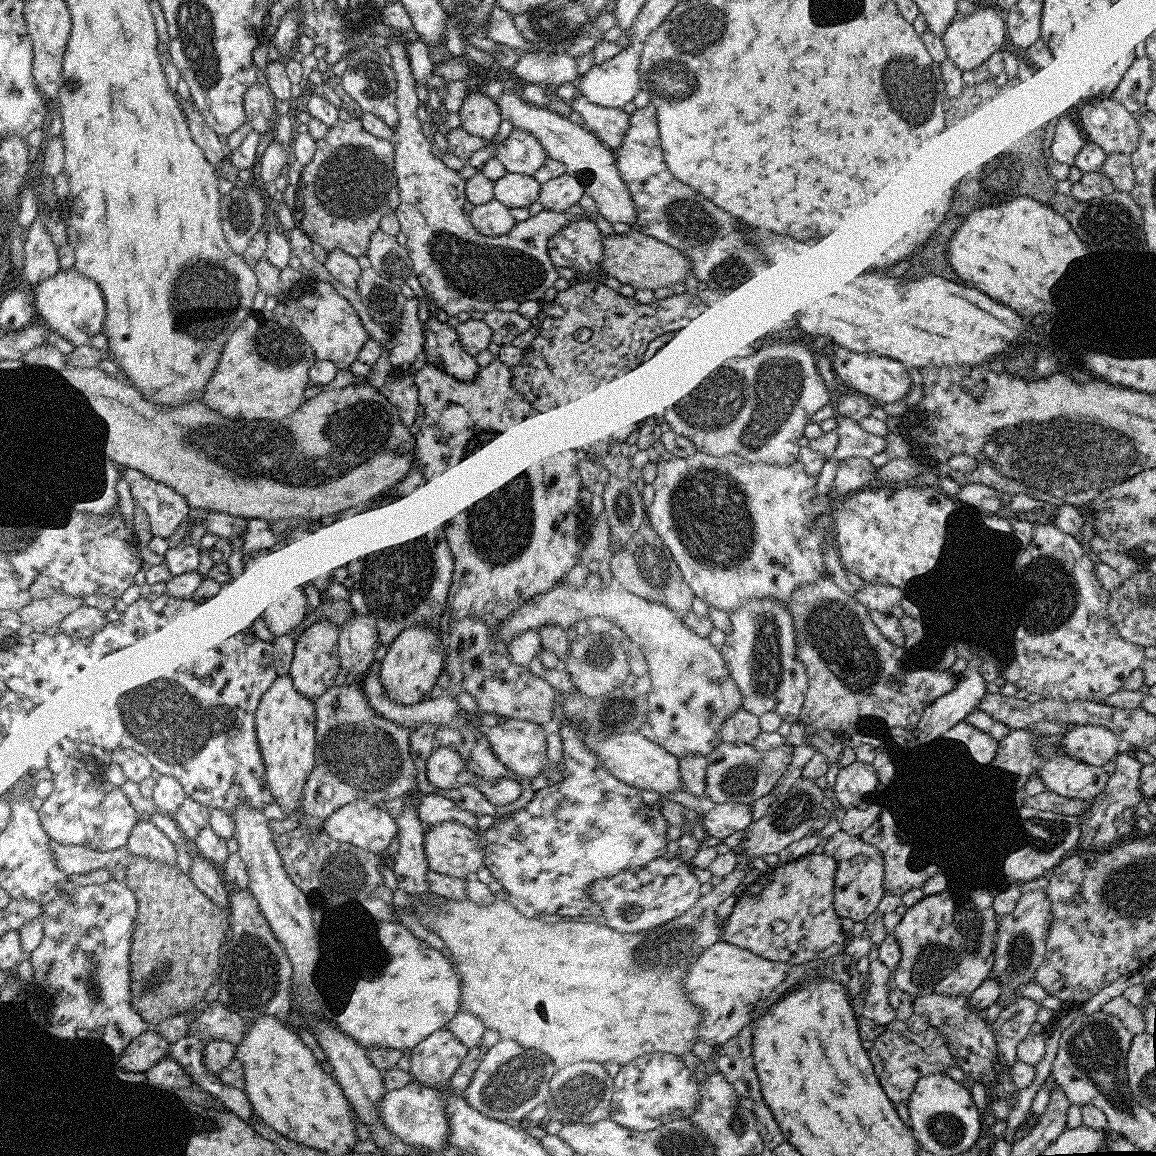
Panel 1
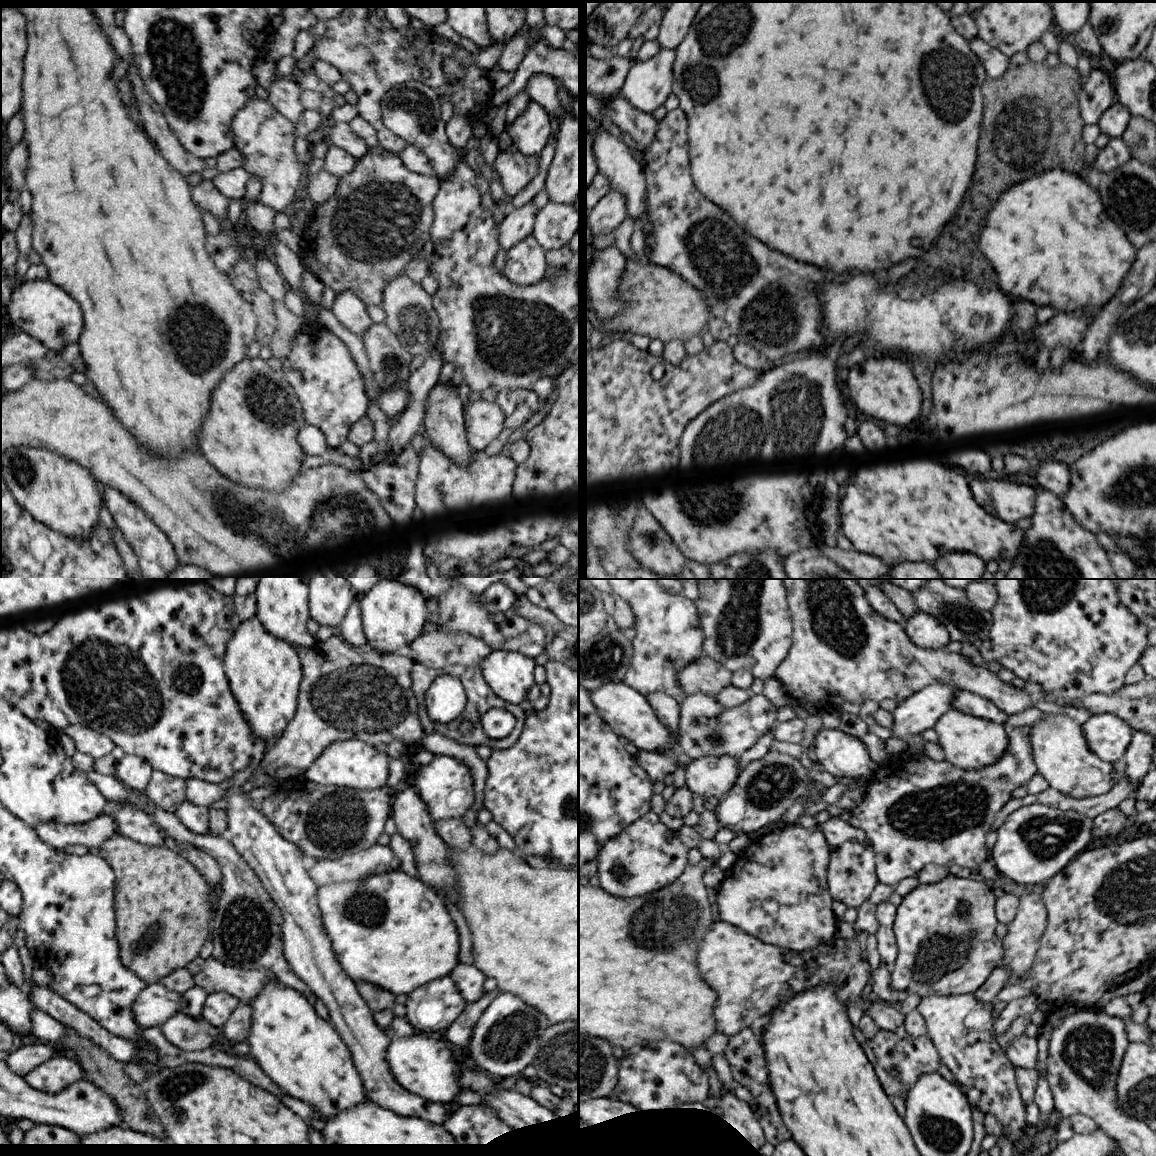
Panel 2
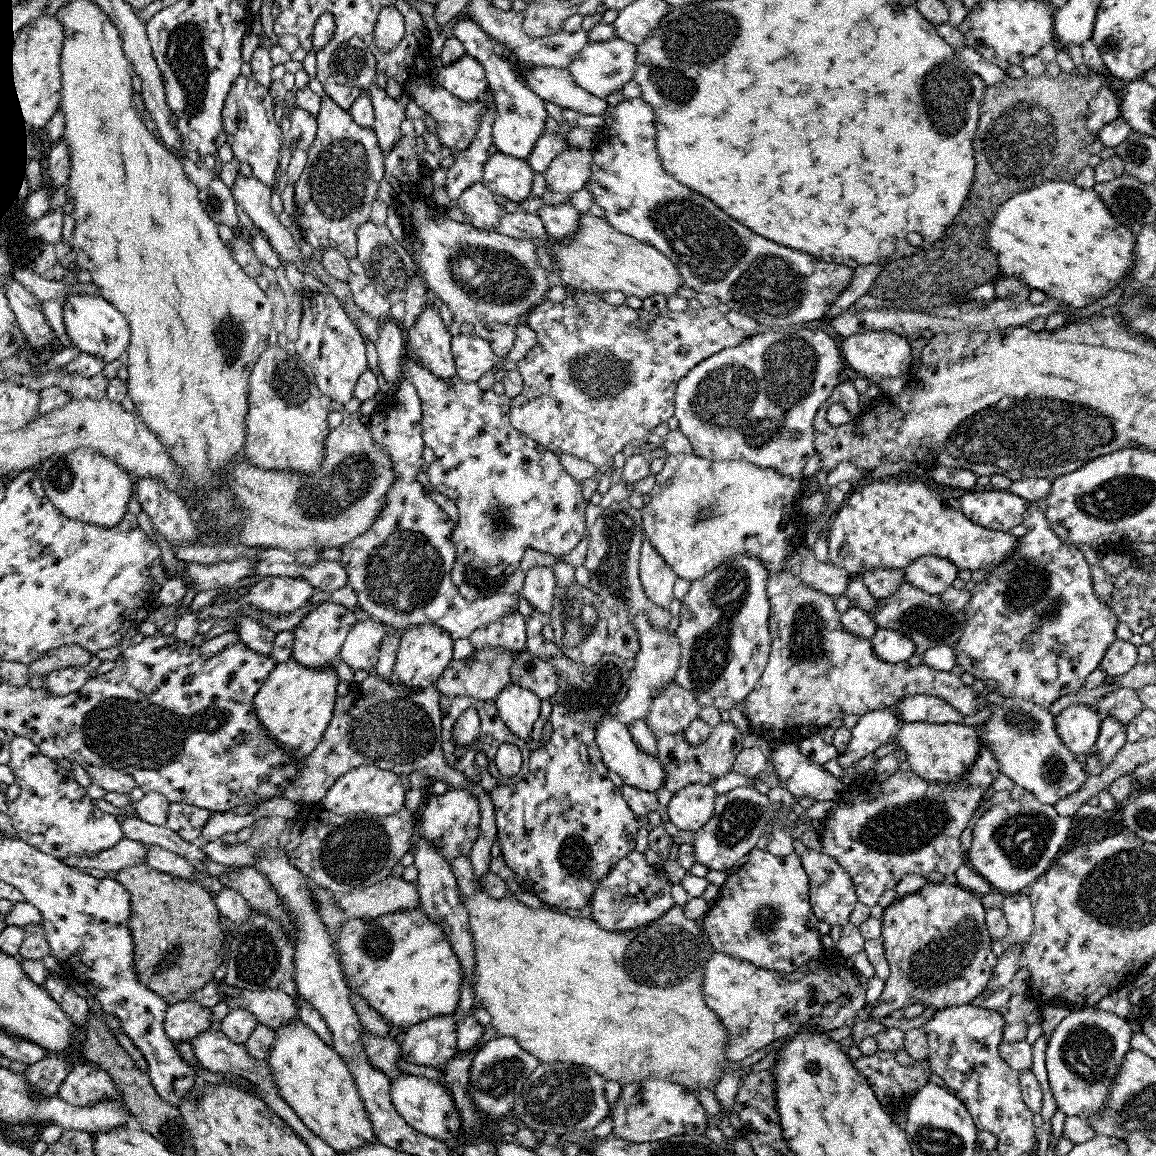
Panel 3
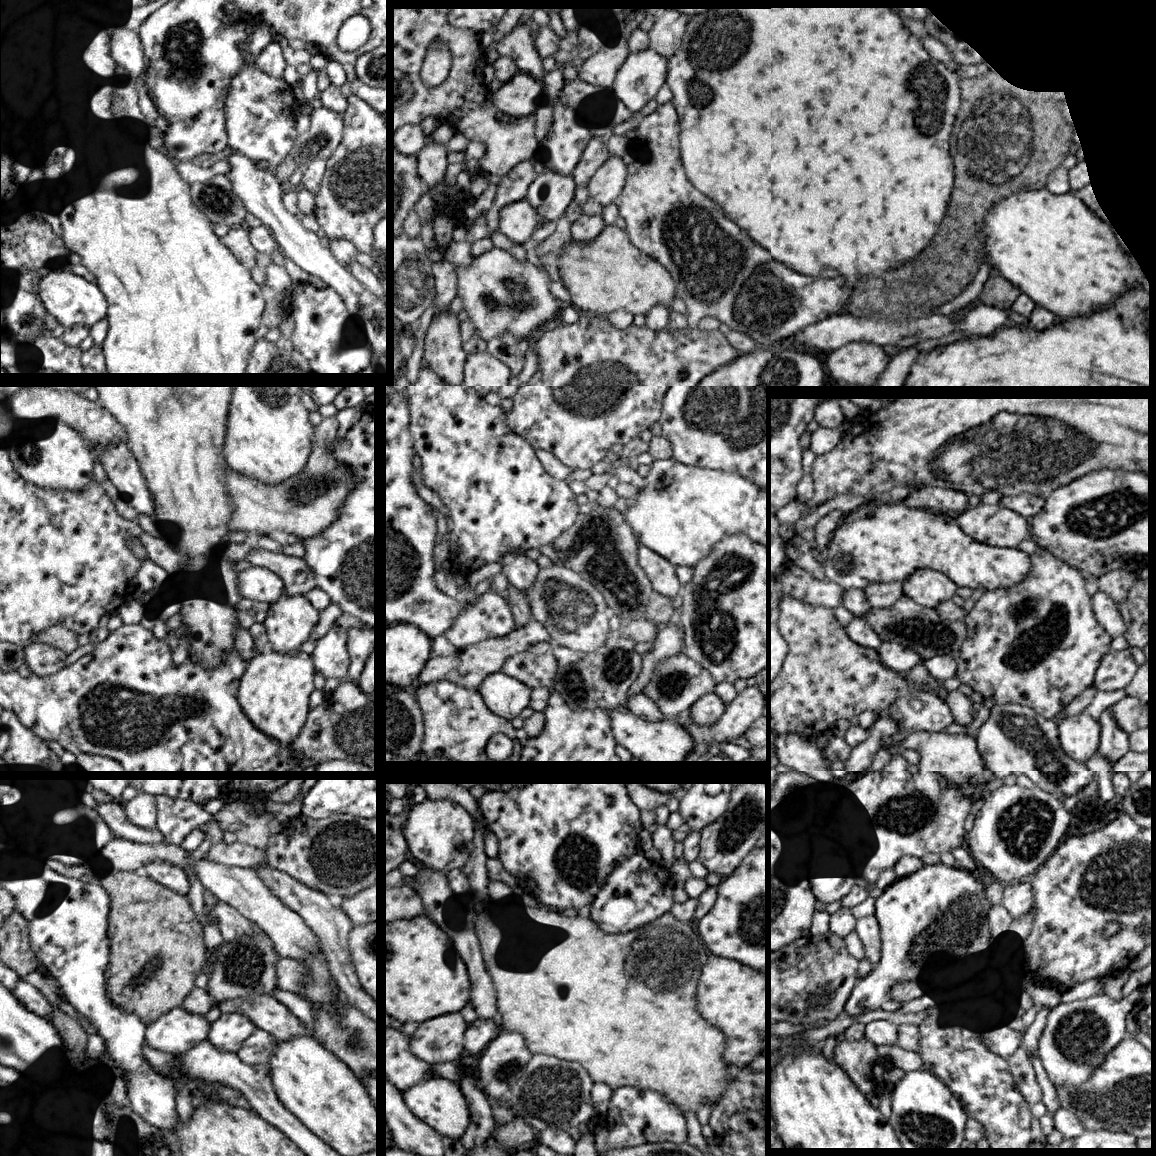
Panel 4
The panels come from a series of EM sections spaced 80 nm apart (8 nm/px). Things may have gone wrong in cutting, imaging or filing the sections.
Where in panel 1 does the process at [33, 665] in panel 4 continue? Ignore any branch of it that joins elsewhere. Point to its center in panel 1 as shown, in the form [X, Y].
[89, 621]

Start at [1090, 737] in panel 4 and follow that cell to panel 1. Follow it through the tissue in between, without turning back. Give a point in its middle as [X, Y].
[1097, 745]

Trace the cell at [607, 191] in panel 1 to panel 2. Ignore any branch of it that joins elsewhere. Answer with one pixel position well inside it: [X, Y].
[617, 164]

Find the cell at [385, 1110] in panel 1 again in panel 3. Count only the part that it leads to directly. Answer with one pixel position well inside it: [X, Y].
[427, 1105]

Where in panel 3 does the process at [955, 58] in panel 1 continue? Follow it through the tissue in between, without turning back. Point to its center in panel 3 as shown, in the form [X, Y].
[1004, 30]

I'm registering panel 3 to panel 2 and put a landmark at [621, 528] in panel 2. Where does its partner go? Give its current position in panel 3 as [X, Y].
[622, 552]

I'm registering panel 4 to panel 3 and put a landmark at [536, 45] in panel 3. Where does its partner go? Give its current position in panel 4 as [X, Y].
[581, 63]

